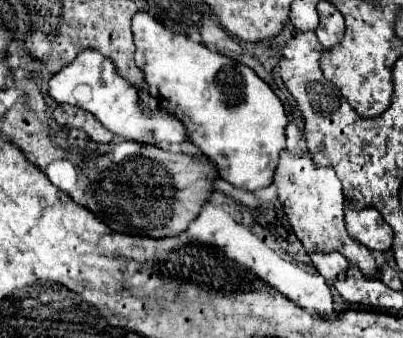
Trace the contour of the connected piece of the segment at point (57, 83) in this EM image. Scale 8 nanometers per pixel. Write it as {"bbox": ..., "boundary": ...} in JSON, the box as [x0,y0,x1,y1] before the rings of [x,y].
{"bbox":[48,50,186,144],"boundary":[[[82,50],[72,64],[62,68],[48,82],[48,96],[56,104],[72,104],[92,112],[110,132],[126,140],[146,142],[146,144],[172,144],[184,142],[186,128],[172,114],[164,110],[142,110],[140,90],[134,88],[128,80],[118,76],[114,64],[102,56],[98,50]]]}

